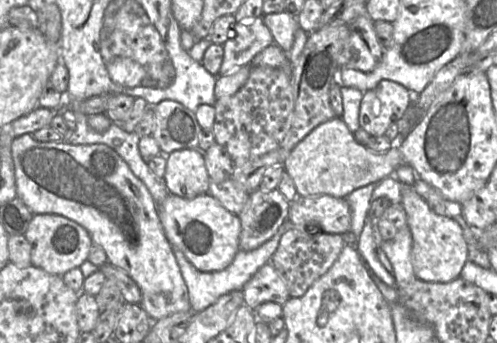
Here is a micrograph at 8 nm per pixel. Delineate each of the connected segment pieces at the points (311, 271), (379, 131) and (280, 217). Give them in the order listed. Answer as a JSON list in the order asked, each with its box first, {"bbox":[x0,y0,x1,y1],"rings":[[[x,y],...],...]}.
[{"bbox":[270,227,344,298],"rings":[[[292,227],[282,235],[270,263],[284,280],[290,297],[299,298],[329,270],[338,258],[344,244],[340,234],[324,232],[307,234]]]},{"bbox":[359,80,411,137],"rings":[[[382,80],[375,88],[363,93],[359,125],[372,137],[383,136],[391,124],[404,116],[411,104],[410,91],[391,80]]]},{"bbox":[238,189,290,251],"rings":[[[256,189],[238,214],[241,223],[239,249],[251,251],[270,240],[288,220],[290,203],[274,189]]]}]

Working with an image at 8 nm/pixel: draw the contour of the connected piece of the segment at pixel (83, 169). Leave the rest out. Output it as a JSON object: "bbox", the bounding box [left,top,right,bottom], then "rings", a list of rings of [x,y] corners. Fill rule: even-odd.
{"bbox":[11,134,191,321],"rings":[[[31,134],[14,138],[11,146],[17,196],[35,214],[62,215],[84,227],[93,244],[105,251],[108,262],[124,270],[142,293],[140,306],[152,321],[191,310],[184,282],[171,244],[166,238],[152,195],[127,163],[105,144],[73,145],[66,141],[40,142]]]}

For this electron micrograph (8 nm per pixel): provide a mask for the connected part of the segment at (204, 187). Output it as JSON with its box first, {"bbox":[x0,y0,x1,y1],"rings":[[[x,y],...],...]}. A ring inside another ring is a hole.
{"bbox":[164,149,209,199],"rings":[[[181,149],[167,155],[164,184],[171,194],[194,199],[208,193],[209,182],[201,150]]]}

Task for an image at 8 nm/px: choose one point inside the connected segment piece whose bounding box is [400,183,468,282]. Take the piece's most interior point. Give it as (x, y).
(439, 251)

